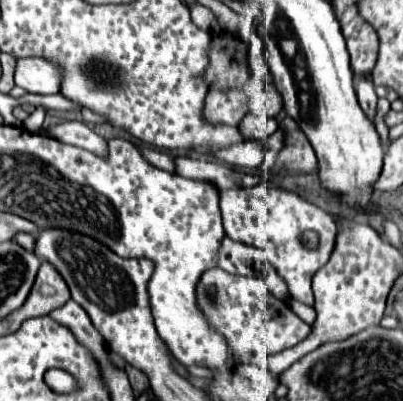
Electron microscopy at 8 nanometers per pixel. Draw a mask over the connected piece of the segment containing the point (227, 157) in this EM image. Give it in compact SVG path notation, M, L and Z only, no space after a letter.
M277 131L273 137L269 137L265 143L253 143L253 141L241 141L231 147L219 149L215 153L217 159L235 165L235 167L249 167L257 169L263 163L265 151L279 151L281 149L281 131Z

